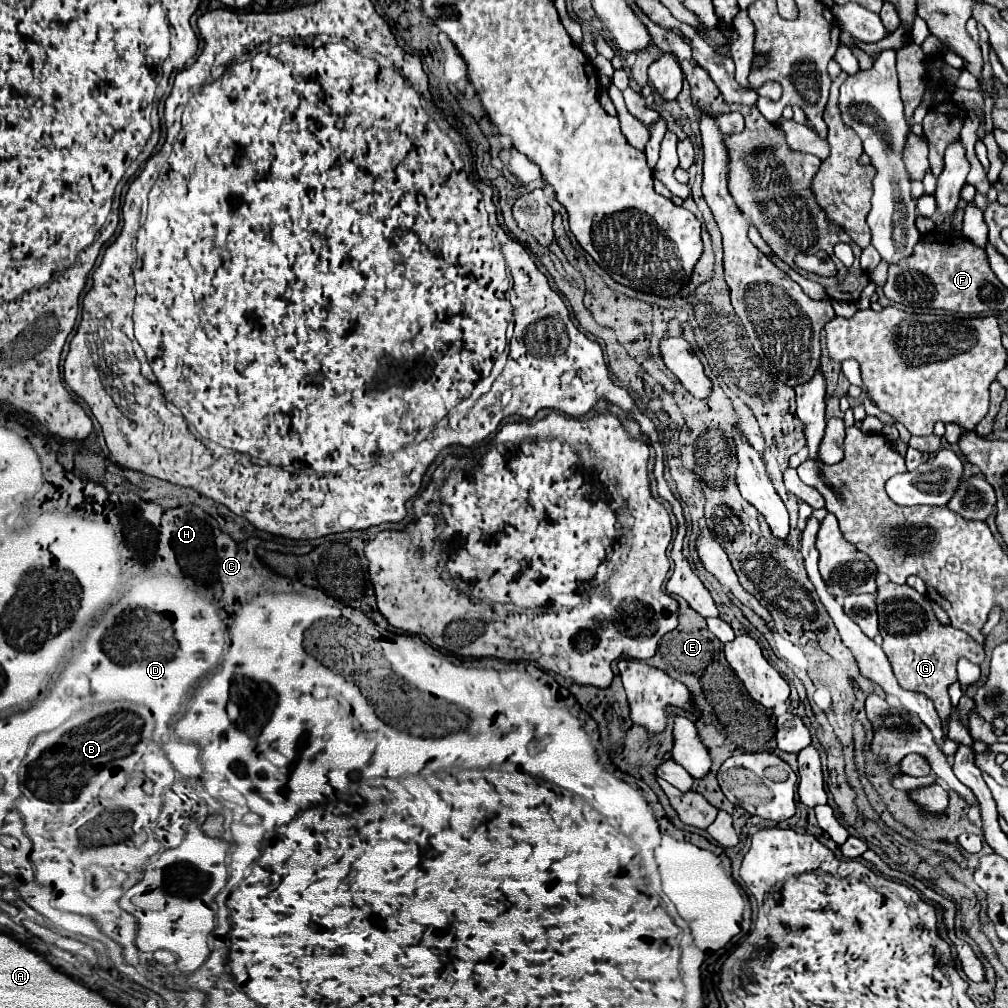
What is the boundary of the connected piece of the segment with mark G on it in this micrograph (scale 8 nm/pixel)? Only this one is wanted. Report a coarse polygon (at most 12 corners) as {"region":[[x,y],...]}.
{"region":[[909,585],[875,601],[883,651],[899,685],[923,693],[945,721],[961,657],[983,647],[943,625]]}

